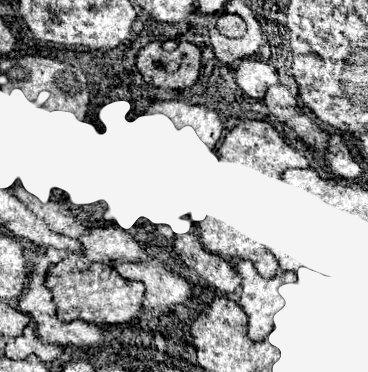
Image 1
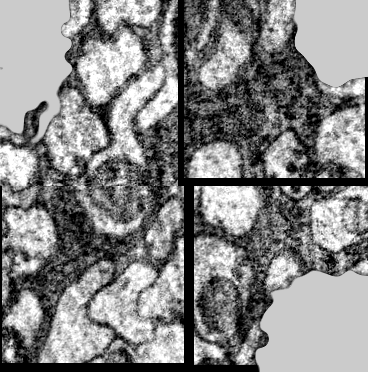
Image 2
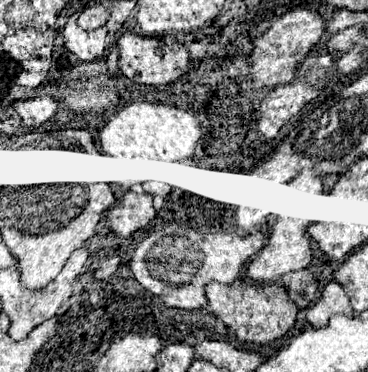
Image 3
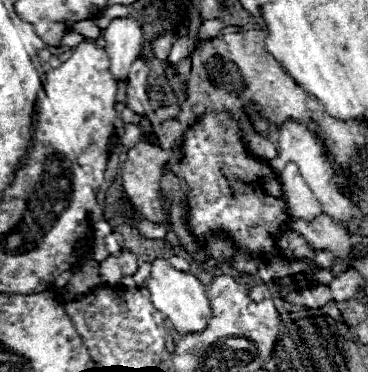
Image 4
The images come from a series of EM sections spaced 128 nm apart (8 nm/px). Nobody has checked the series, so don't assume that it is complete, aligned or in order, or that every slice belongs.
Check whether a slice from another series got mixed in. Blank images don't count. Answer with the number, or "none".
4

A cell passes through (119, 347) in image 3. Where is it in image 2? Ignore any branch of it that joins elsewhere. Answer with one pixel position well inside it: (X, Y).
(32, 235)

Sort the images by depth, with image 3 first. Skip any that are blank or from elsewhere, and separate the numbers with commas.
3, 2, 1

